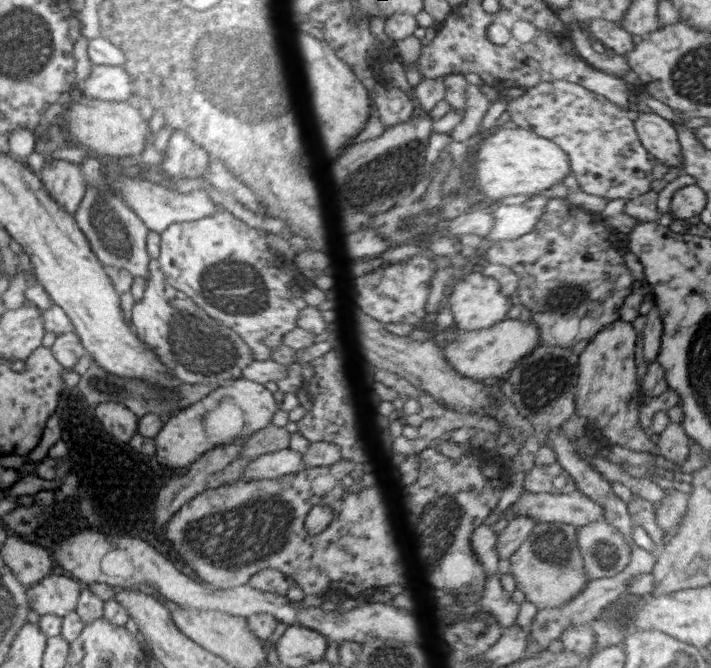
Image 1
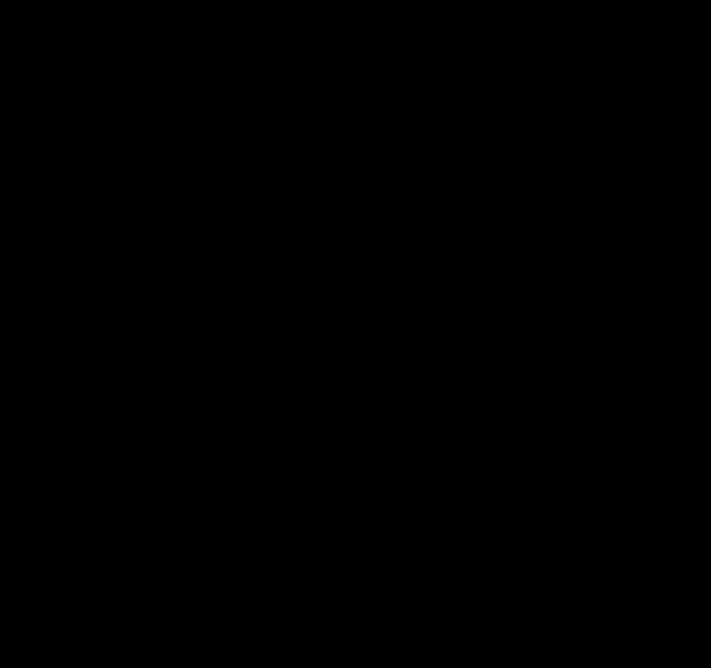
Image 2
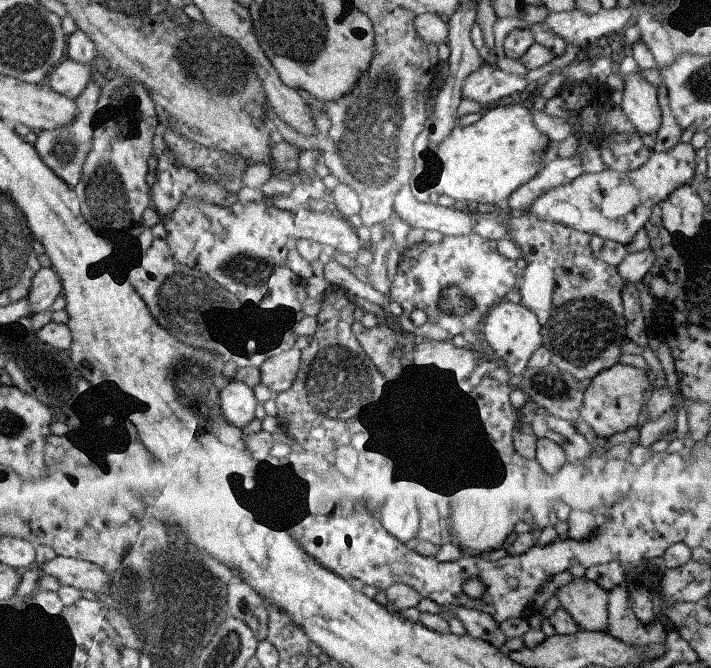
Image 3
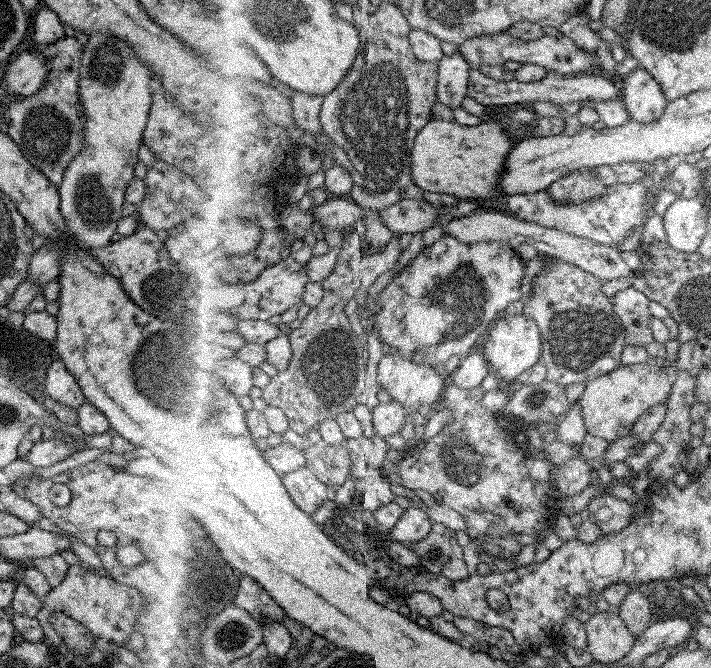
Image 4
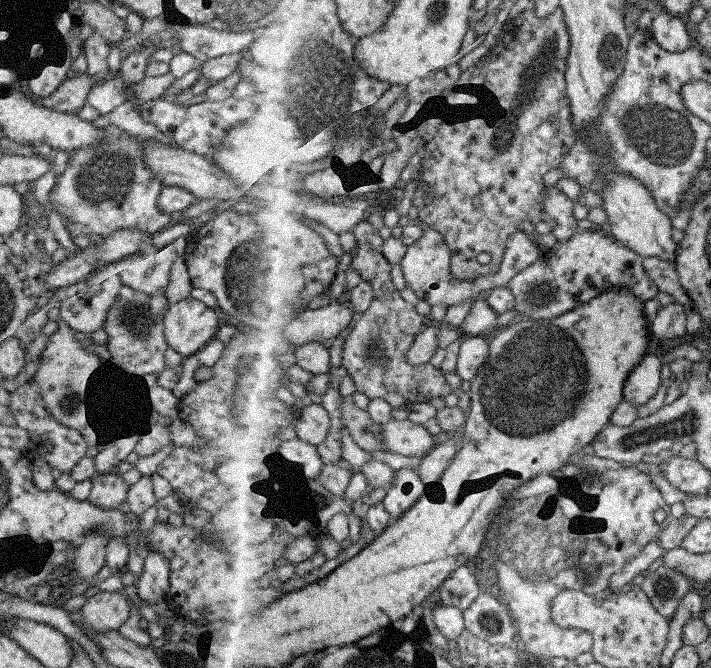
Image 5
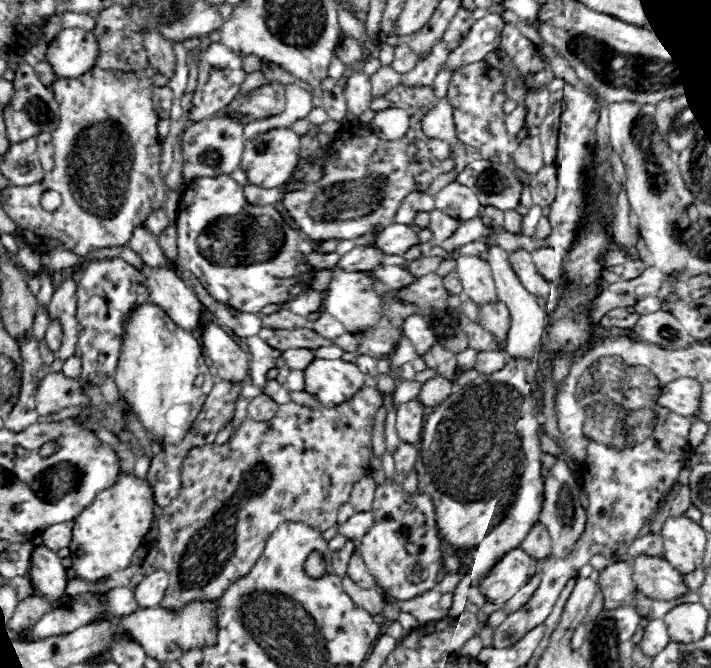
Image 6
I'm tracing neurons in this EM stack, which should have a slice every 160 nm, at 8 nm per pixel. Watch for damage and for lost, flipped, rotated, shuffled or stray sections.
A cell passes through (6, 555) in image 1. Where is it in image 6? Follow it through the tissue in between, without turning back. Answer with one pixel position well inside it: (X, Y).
(684, 542)

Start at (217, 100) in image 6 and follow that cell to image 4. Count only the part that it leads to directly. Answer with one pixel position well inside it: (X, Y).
(631, 306)

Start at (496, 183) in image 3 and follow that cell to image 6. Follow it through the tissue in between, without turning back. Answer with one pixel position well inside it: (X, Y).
(161, 368)

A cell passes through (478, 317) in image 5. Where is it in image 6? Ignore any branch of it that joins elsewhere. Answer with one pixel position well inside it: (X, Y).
(410, 418)

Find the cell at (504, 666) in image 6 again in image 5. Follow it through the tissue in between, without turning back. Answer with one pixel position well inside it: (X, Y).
(699, 416)

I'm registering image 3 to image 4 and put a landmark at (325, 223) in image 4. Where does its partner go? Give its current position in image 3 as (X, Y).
(331, 239)

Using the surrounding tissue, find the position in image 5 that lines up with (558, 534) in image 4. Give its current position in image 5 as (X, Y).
(166, 504)

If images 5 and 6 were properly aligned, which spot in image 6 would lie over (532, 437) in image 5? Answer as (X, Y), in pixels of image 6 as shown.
(524, 446)

